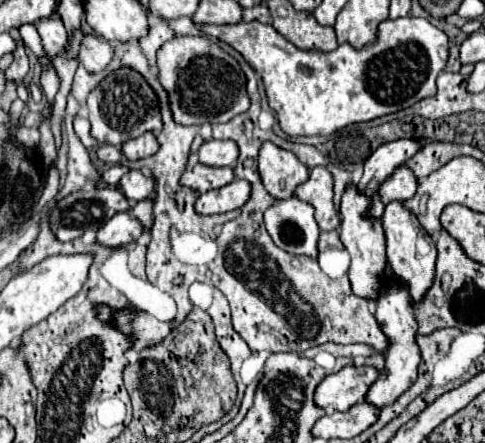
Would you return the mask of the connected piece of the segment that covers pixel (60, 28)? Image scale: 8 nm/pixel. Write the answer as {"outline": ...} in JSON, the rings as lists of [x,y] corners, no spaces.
{"outline":[[[47,17],[47,19],[37,21],[35,27],[37,27],[37,31],[39,31],[41,39],[43,39],[45,51],[47,51],[51,57],[55,57],[55,55],[59,55],[61,51],[65,51],[67,43],[69,43],[69,33],[67,33],[63,21],[55,21],[55,19],[49,19],[49,17]]]}

